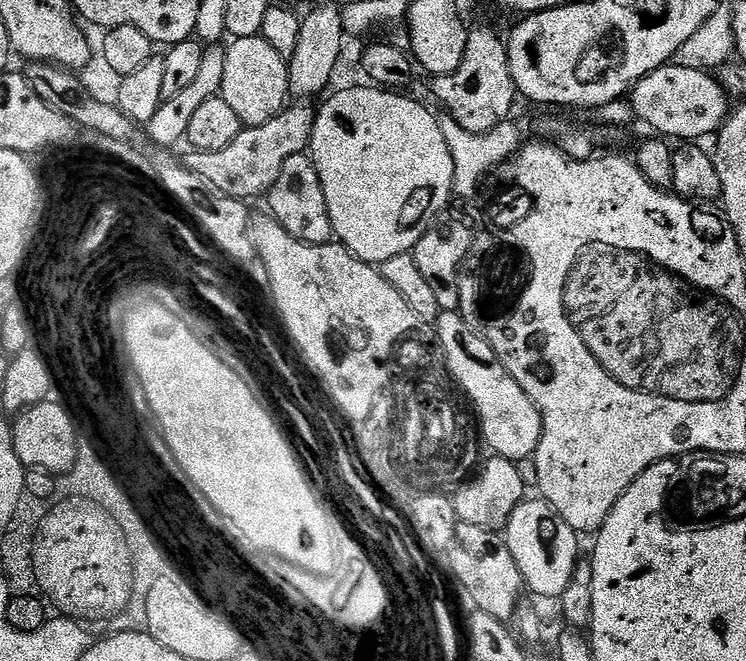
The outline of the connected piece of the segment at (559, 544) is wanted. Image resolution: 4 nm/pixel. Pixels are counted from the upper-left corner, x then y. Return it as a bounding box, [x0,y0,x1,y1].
[506,498,581,597]

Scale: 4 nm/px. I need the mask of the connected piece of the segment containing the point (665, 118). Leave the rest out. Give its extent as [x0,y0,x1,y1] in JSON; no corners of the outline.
[630,62,730,142]

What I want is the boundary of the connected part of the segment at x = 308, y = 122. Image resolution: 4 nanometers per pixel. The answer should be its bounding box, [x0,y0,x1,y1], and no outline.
[186,106,317,202]

